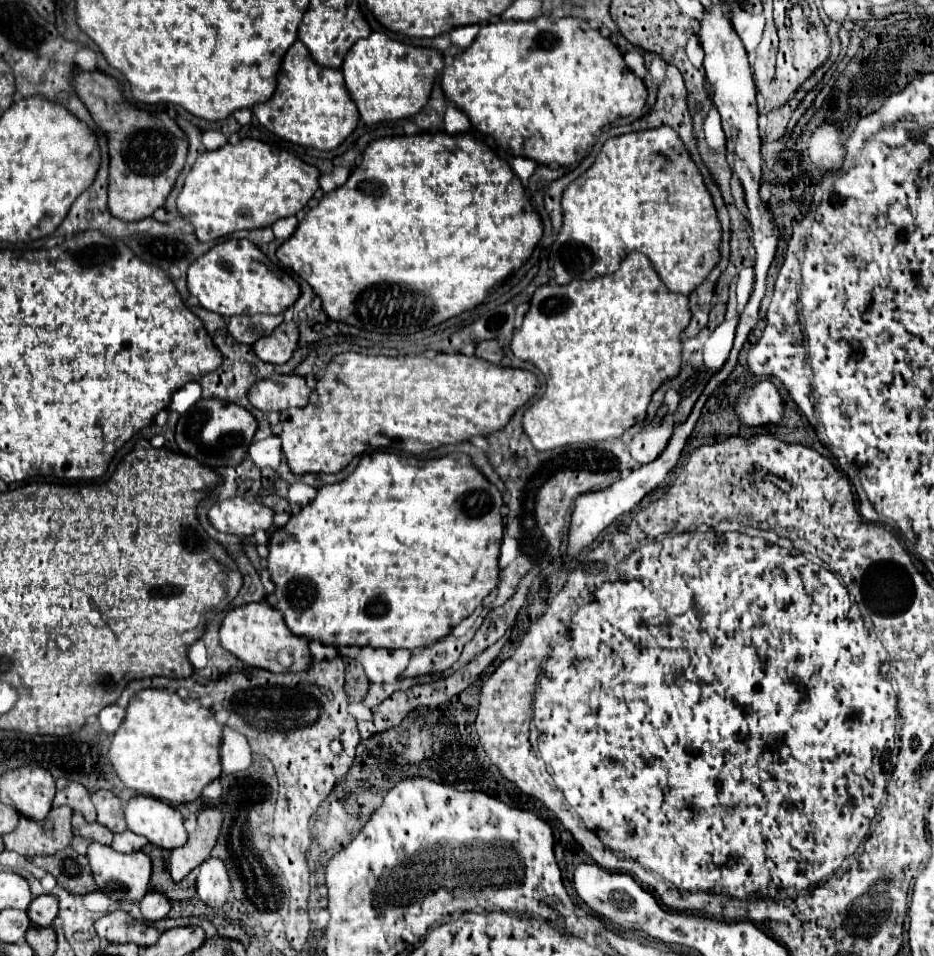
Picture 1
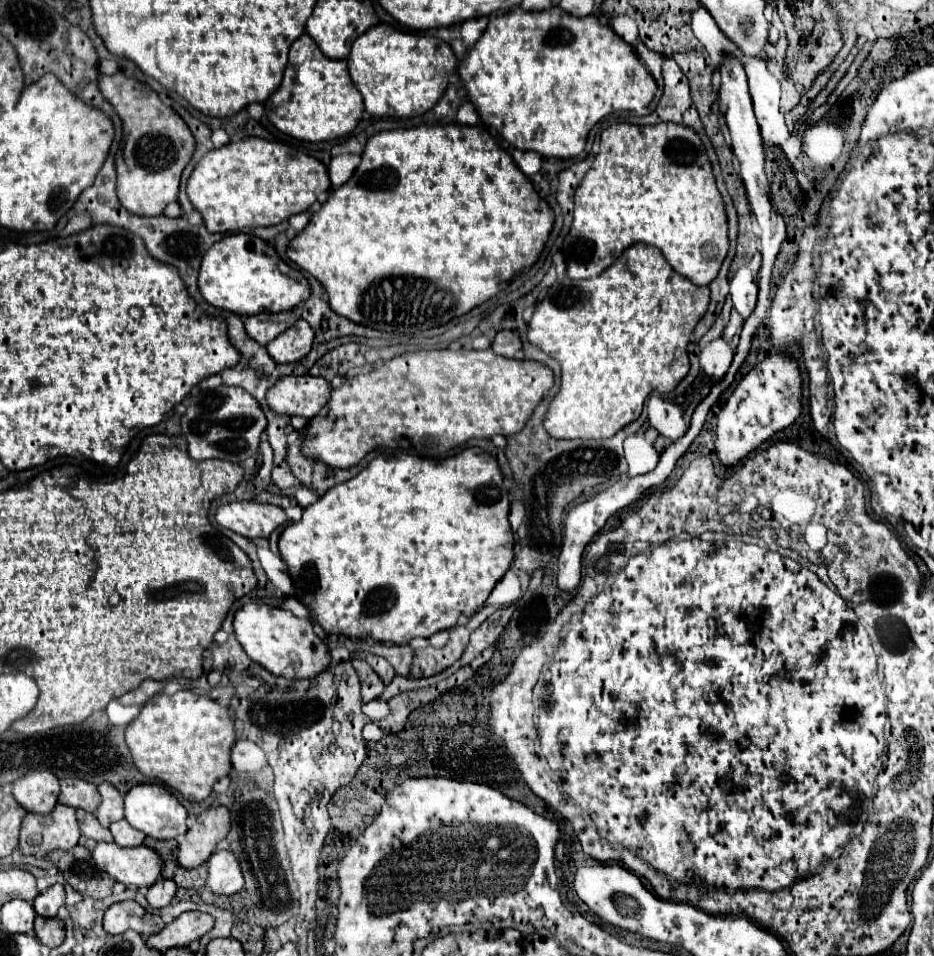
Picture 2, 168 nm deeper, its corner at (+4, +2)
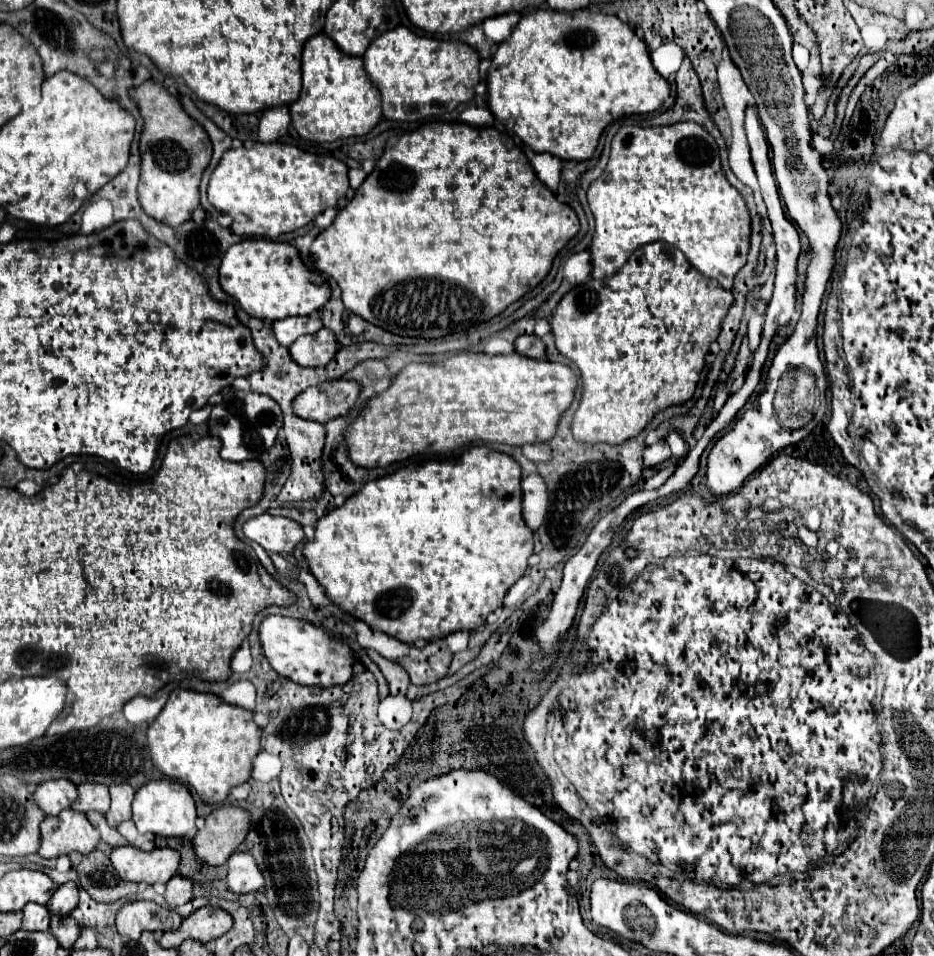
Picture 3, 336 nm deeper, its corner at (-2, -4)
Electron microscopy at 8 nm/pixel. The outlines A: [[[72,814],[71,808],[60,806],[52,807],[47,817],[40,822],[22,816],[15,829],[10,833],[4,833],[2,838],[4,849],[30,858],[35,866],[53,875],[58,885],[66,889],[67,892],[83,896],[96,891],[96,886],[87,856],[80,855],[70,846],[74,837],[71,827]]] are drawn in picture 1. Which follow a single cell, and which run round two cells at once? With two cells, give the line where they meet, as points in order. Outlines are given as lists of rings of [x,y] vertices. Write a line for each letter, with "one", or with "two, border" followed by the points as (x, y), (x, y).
A: two, border (69, 846), (49, 854), (34, 855), (31, 859)

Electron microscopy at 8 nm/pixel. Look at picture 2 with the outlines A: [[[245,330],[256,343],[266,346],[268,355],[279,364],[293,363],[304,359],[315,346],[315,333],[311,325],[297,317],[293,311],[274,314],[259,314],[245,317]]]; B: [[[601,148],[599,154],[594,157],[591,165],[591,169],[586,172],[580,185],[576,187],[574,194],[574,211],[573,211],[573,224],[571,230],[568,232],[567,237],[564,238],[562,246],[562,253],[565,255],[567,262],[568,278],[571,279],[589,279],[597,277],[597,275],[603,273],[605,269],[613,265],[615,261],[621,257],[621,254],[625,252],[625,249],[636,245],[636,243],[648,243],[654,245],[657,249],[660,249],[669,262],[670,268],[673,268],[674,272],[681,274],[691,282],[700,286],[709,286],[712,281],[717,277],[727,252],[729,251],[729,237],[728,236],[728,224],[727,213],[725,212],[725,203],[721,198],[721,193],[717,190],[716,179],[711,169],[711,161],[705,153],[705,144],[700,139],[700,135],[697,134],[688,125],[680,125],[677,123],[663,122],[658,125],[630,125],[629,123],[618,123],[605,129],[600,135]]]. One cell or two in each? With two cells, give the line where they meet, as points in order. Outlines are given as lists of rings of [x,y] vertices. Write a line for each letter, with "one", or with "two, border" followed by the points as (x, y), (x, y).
A: two, border (300, 318), (282, 332), (266, 346)
B: one

